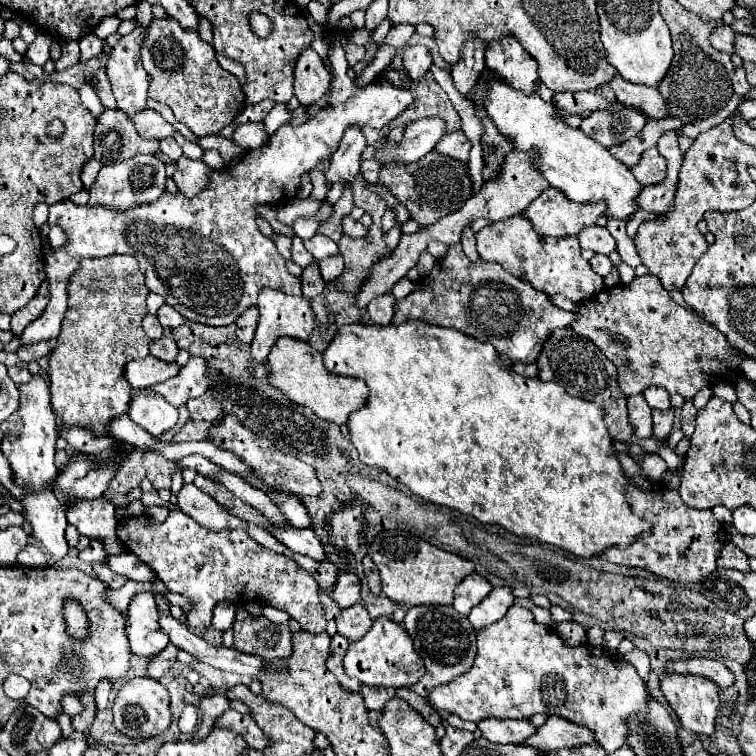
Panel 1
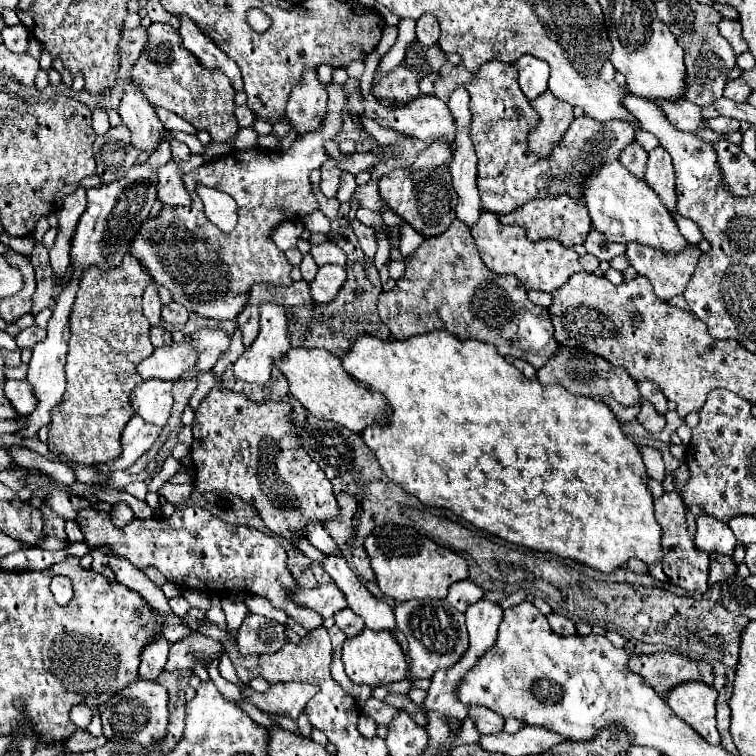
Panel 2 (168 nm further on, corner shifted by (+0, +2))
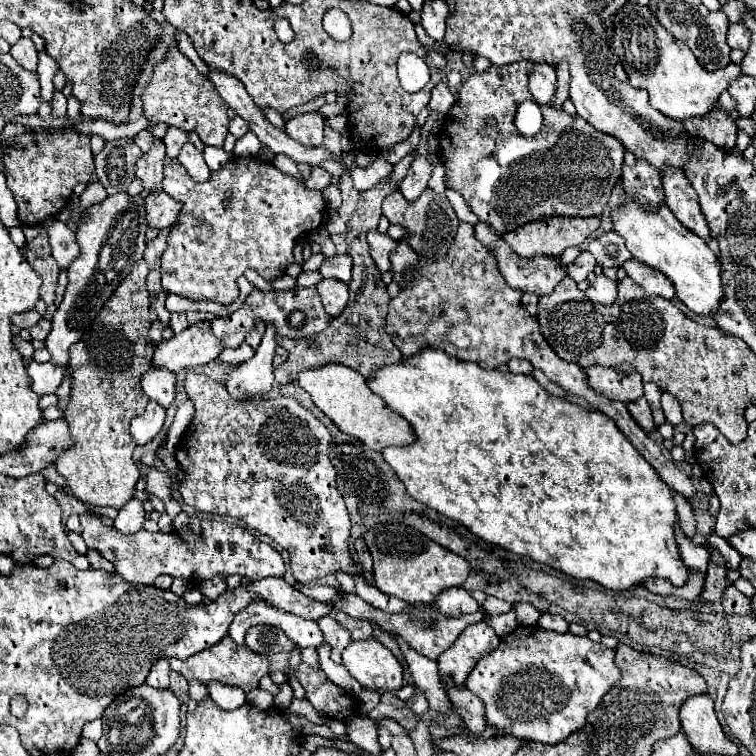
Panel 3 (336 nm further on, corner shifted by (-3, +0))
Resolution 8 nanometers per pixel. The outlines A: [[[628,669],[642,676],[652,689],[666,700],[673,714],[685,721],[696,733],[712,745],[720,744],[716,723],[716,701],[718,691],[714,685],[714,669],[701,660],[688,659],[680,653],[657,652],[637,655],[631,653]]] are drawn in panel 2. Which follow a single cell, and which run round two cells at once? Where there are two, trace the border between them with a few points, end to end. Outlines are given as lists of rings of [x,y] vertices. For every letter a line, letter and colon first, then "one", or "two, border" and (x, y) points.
A: two, border (711, 686), (698, 680), (683, 680), (678, 682), (665, 695), (665, 698)

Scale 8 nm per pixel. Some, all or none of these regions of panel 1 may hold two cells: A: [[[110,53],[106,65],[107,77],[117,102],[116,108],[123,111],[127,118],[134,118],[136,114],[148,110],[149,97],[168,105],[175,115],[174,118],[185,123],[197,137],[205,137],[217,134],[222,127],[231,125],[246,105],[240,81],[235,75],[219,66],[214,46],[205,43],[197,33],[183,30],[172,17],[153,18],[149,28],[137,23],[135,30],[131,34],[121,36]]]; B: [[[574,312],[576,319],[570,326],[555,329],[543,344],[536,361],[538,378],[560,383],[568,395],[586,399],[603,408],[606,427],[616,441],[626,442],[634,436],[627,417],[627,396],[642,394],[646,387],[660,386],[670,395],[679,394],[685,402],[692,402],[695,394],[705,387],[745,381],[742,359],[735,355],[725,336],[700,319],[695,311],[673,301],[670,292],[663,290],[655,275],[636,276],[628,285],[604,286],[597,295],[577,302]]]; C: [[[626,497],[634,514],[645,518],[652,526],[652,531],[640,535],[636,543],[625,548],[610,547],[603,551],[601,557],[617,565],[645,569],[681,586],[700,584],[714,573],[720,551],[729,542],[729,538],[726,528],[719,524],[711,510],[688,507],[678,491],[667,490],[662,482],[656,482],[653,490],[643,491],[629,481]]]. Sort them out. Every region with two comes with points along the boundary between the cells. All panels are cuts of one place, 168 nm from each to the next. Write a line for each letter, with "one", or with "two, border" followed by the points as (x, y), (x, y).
A: two, border (146, 28), (145, 36), (139, 48), (139, 62), (148, 76), (148, 96)
B: two, border (570, 325), (577, 334), (588, 338), (616, 367), (618, 387), (626, 396)
C: one

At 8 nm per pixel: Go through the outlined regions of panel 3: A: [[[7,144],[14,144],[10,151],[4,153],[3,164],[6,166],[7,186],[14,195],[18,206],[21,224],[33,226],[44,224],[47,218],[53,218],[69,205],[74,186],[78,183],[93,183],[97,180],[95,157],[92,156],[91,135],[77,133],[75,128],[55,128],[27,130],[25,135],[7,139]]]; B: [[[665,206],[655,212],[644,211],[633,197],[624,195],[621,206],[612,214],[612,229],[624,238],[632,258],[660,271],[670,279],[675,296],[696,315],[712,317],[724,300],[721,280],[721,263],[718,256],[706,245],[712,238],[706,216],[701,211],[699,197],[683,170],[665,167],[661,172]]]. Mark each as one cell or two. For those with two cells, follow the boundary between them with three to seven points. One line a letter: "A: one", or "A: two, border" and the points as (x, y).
A: one
B: two, border (665, 206), (687, 228), (705, 242)

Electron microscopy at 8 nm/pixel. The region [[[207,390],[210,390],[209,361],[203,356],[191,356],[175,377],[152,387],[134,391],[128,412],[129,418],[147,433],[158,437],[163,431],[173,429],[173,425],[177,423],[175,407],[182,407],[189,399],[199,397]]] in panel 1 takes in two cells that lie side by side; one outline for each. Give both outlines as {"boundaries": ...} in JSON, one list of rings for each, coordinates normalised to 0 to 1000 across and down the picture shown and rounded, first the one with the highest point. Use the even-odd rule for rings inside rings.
{"boundaries":[[[[253,471],[231,499],[196,513],[196,517],[216,522],[233,540],[274,516],[278,516],[276,478],[269,471]]],[[[196,513],[177,517],[169,549],[204,578],[229,567],[234,560],[234,541],[216,522],[196,517]]]]}

